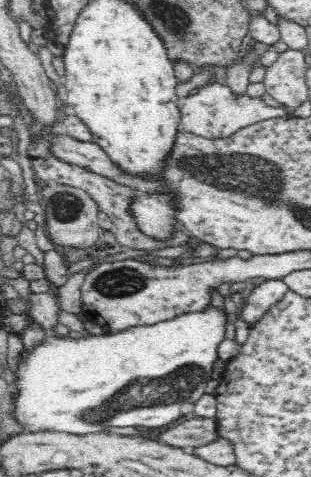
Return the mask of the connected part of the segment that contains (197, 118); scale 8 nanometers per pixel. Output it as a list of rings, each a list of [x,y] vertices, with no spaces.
[[[218,81],[204,84],[192,96],[179,98],[178,108],[180,113],[178,131],[186,131],[207,139],[230,138],[251,124],[271,118],[285,117],[283,108],[269,106],[261,97],[250,96],[247,92],[244,92],[242,96],[235,94],[230,85]]]

